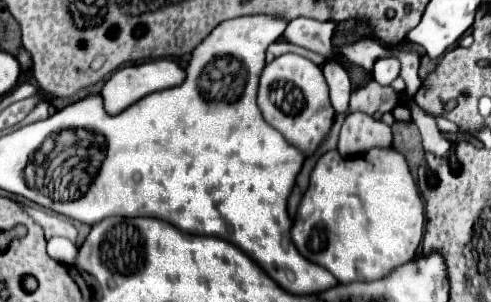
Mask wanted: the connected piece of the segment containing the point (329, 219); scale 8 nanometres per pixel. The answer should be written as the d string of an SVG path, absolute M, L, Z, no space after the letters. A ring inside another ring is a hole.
M373 148L351 158L343 158L337 150L331 150L317 160L309 176L309 188L303 194L293 220L291 240L301 256L327 268L339 284L351 284L353 280L371 282L389 276L395 268L415 258L423 238L423 226L423 200L405 158L397 150Z

